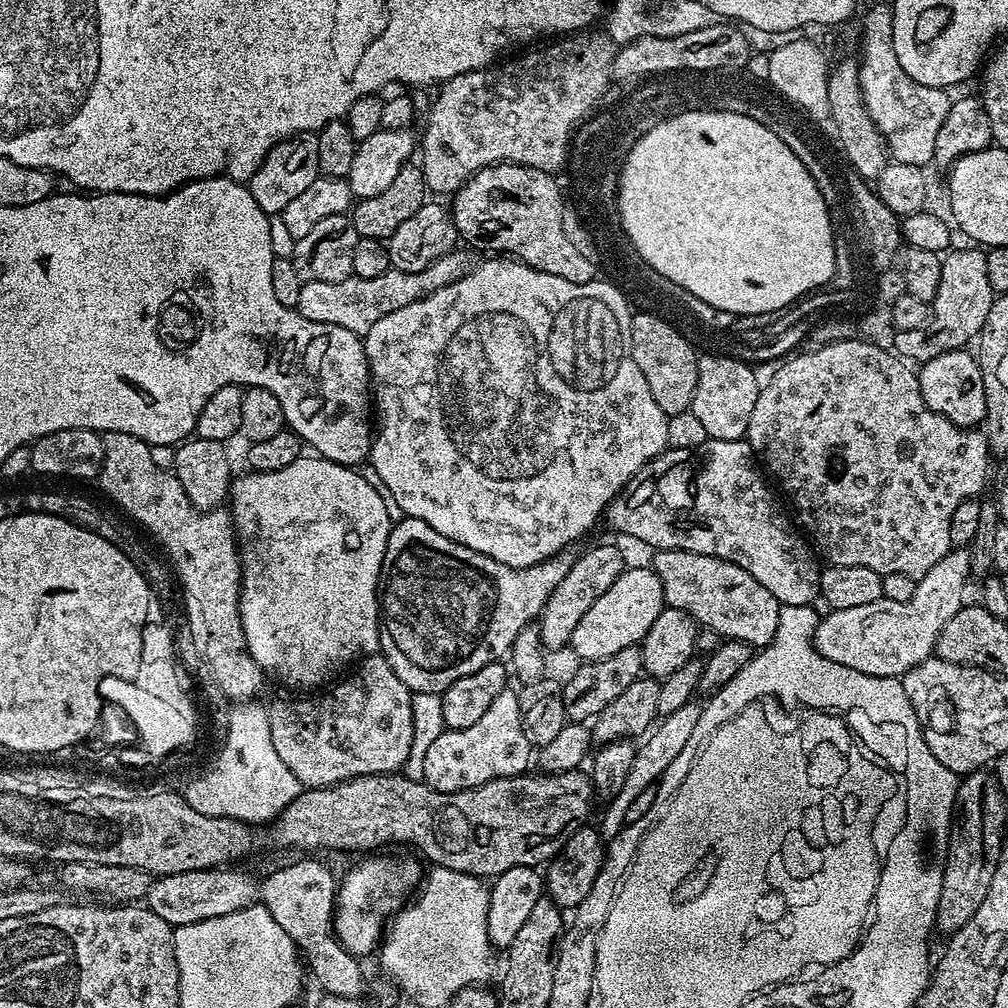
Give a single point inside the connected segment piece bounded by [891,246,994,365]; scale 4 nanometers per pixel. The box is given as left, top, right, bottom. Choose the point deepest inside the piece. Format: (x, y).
(958, 310)

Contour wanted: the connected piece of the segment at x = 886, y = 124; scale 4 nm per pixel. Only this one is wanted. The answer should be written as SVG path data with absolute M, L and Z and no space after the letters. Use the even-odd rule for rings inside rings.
M887 3L872 8L864 16L864 25L860 28L860 90L864 98L864 107L874 126L884 136L888 145L888 155L892 160L928 166L933 163L934 141L942 122L950 110L952 100L942 88L922 86L914 82L894 55L892 41L892 10Z

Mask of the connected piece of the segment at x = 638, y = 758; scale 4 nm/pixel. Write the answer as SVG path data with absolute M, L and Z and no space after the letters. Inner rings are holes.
M698 700L686 703L681 709L674 710L673 714L663 717L649 733L646 738L649 739L639 743L633 765L630 766L629 773L626 774L622 790L607 803L605 807L607 809L602 814L600 824L597 823L596 826L597 832L606 844L611 843L625 827L627 823L626 810L630 808L630 803L634 802L635 798L642 794L642 791L653 787L663 777L671 762L674 762L678 754L682 752L683 747L694 734L694 727L698 724L698 719L701 718L702 708L703 703Z

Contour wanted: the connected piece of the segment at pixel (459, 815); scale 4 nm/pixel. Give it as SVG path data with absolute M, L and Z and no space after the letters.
M577 770L575 772L546 772L543 774L535 774L536 776L532 776L533 774L521 774L518 776L507 776L506 778L498 778L497 780L491 780L490 782L486 782L482 786L474 786L473 788L467 788L466 790L458 790L457 792L439 792L438 790L434 790L429 784L425 784L423 782L418 781L410 781L403 774L389 774L386 776L359 776L358 778L354 778L353 780L347 780L346 782L342 782L341 784L335 784L334 786L330 786L329 788L309 788L307 790L302 790L292 799L291 802L288 803L285 808L276 815L275 820L271 821L270 828L272 828L272 840L277 844L280 848L297 848L297 853L300 854L324 854L320 852L328 851L328 852L360 852L356 854L364 854L371 850L380 850L383 844L409 844L412 848L417 848L418 851L421 852L419 855L423 857L425 861L431 862L435 867L438 868L449 868L450 870L454 870L455 872L465 872L466 874L470 874L471 876L475 876L477 878L495 878L500 876L506 870L510 870L514 866L530 866L531 868L536 868L537 866L543 865L545 862L552 859L553 856L557 856L558 853L562 850L562 846L574 835L574 833L579 830L579 828L585 827L586 821L584 820L588 816L588 811L591 810L592 804L594 805L594 793L592 790L592 781L589 779L587 775L583 776L583 771Z

